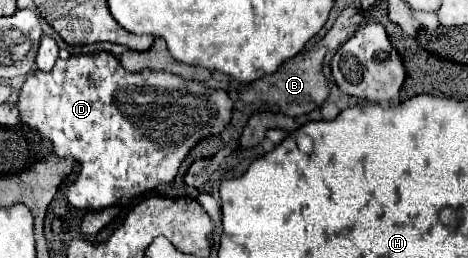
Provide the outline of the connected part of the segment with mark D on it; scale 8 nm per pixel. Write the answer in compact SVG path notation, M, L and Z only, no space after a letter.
M92 53L92 55L72 55L66 61L58 59L54 69L48 73L32 73L28 75L26 83L22 85L20 91L20 99L18 99L18 111L20 111L20 119L24 123L28 123L32 129L38 129L44 137L48 137L54 145L54 153L58 157L74 157L80 163L80 173L76 177L76 181L70 185L66 197L68 203L76 209L106 209L108 205L118 205L124 207L128 205L134 197L138 197L140 193L146 193L148 189L154 189L160 183L168 183L176 177L178 167L182 163L182 159L188 155L188 151L204 137L210 135L220 135L220 131L224 129L224 125L230 121L230 113L232 113L232 99L228 97L226 91L222 89L210 89L200 81L186 81L174 73L166 73L166 71L140 71L140 73L130 73L126 69L122 69L120 61L112 55L112 53Z

